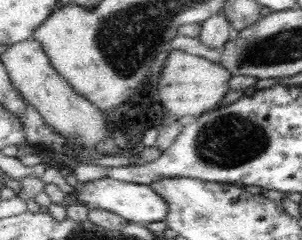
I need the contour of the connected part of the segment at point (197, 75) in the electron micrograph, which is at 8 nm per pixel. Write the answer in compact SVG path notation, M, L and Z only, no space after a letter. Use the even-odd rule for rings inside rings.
M171 49L158 77L157 93L167 114L187 121L217 108L230 89L231 72L222 65L187 52Z

